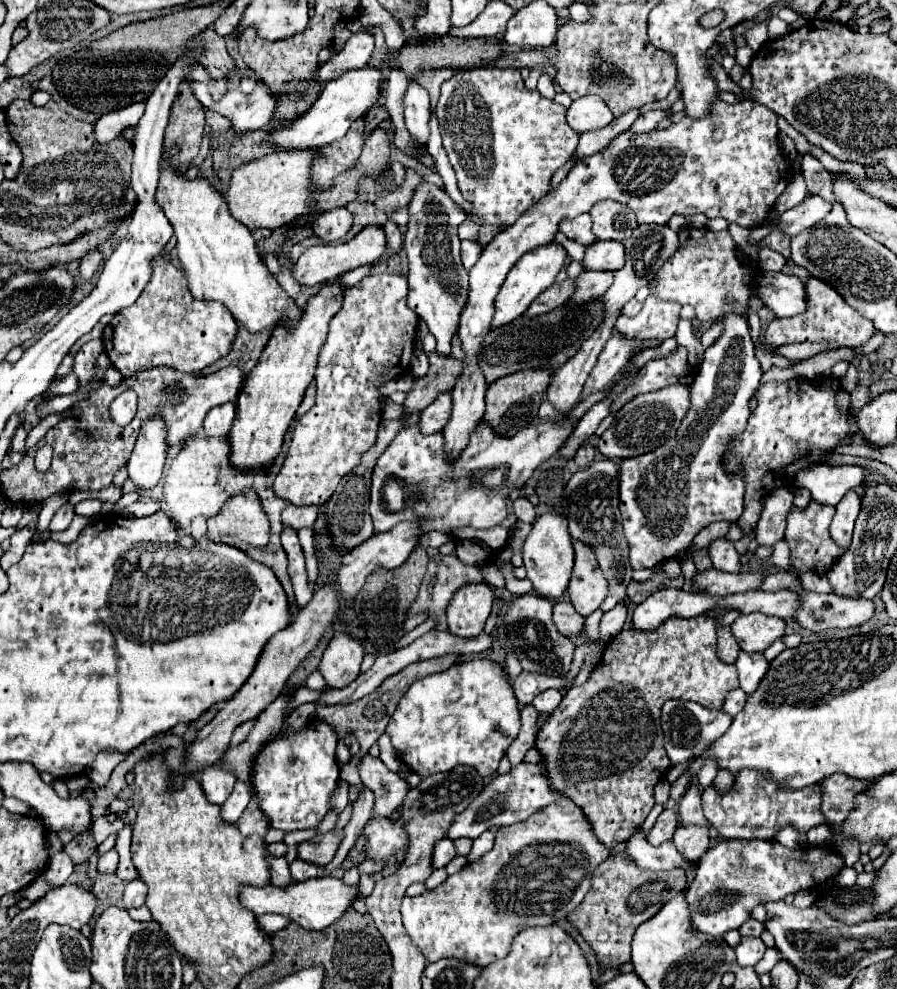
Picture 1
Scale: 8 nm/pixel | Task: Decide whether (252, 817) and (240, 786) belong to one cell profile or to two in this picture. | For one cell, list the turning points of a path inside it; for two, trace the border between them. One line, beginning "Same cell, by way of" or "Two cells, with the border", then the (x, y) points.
Two cells, with the border (235, 825), (237, 820), (243, 815), (245, 808), (249, 805), (253, 794)

